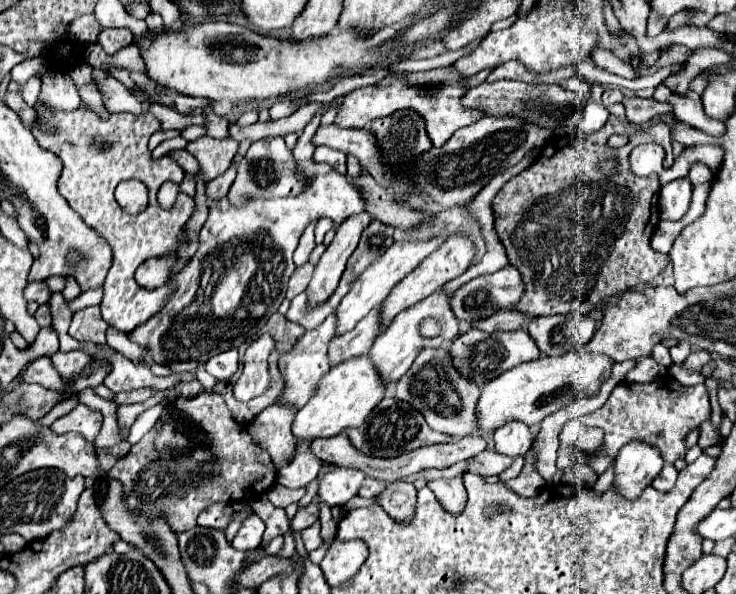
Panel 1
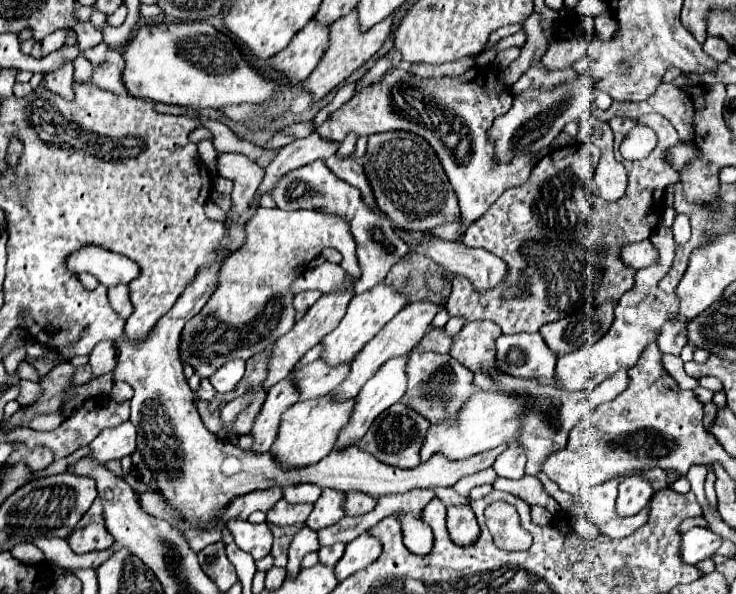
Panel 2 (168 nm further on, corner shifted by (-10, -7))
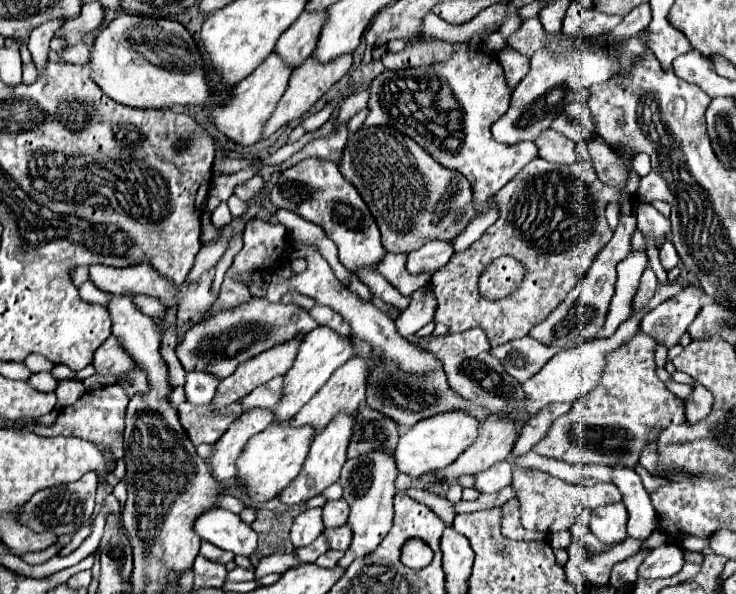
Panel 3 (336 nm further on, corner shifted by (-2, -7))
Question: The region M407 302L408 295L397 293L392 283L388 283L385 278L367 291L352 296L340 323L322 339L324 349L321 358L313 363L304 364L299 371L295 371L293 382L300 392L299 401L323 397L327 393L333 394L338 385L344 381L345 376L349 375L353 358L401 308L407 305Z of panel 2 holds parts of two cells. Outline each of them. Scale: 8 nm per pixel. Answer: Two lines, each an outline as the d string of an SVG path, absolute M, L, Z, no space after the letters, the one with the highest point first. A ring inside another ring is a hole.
M385 278L367 291L355 294L340 323L322 339L324 349L321 359L325 359L329 366L340 366L341 363L353 360L364 345L371 341L376 333L379 333L382 327L407 305L407 302L408 295L397 293L392 283L388 283Z
M318 359L313 363L304 364L299 371L295 371L293 382L299 390L299 401L307 401L333 394L338 385L349 375L353 360L341 363L340 366L329 366L325 359Z

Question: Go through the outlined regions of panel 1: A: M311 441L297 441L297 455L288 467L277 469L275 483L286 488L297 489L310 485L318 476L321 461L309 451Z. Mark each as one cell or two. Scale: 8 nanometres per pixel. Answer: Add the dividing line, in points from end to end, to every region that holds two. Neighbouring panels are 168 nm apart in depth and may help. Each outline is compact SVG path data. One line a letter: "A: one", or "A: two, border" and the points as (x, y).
A: one

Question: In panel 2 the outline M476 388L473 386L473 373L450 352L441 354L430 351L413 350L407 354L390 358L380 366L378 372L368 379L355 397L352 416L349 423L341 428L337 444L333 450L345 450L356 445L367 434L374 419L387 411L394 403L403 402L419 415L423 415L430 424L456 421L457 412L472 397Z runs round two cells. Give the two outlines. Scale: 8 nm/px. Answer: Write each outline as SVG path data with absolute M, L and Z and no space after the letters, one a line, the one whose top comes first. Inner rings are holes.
M413 350L405 366L407 389L402 402L419 415L423 415L430 424L456 421L457 412L472 397L476 388L473 386L473 373L450 352L441 354L430 351Z
M407 352L407 354L388 359L387 362L383 363L383 366L380 366L378 372L366 381L358 396L355 397L356 404L353 406L352 416L349 418L349 423L345 424L344 428L341 428L340 435L337 436L337 444L333 447L333 450L345 450L348 446L356 445L363 438L363 435L367 434L374 419L380 413L387 411L394 403L403 400L408 379L407 374L405 374L405 366L408 363L410 354L411 352Z

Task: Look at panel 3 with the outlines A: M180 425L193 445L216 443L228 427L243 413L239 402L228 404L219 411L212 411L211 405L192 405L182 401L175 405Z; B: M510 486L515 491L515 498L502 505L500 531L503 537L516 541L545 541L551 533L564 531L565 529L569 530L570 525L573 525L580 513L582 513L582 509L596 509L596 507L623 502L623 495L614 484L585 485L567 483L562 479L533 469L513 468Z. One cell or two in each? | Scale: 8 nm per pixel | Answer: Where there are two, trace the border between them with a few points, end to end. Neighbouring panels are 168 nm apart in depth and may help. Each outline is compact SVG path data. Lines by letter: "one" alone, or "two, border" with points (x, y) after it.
A: one
B: two, border (515, 498), (518, 504), (519, 522), (526, 529), (540, 530), (547, 535)

